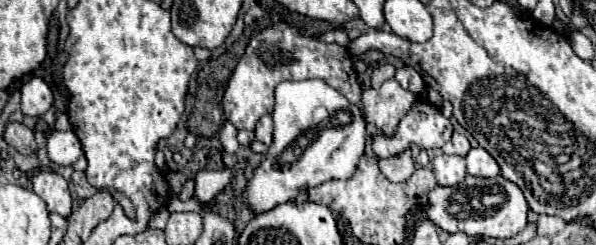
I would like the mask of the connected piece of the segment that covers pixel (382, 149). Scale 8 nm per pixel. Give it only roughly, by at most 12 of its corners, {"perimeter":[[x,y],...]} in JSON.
{"perimeter":[[425,101],[403,117],[393,139],[373,137],[377,157],[405,147],[443,147],[453,125]]}

